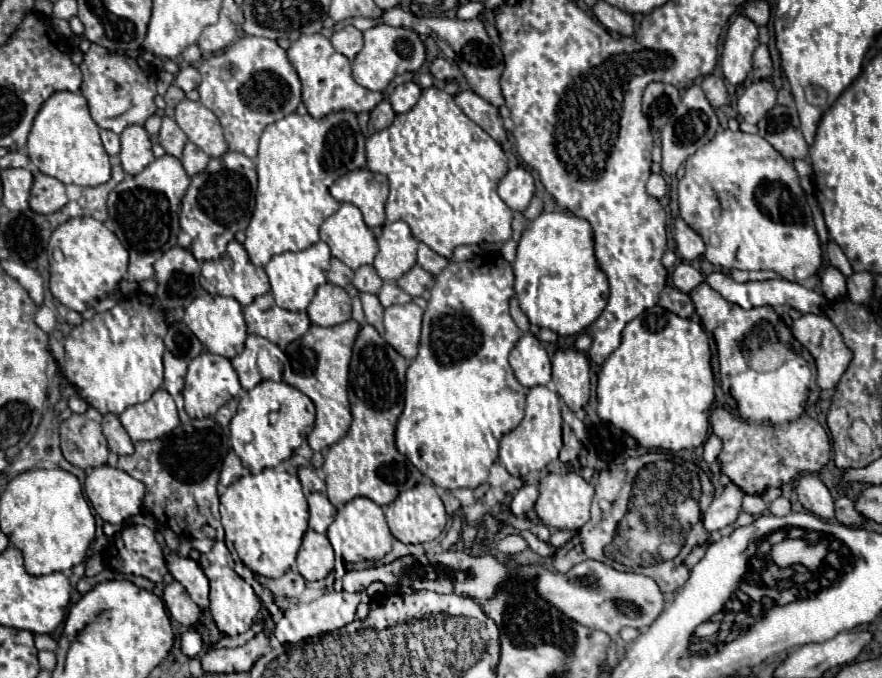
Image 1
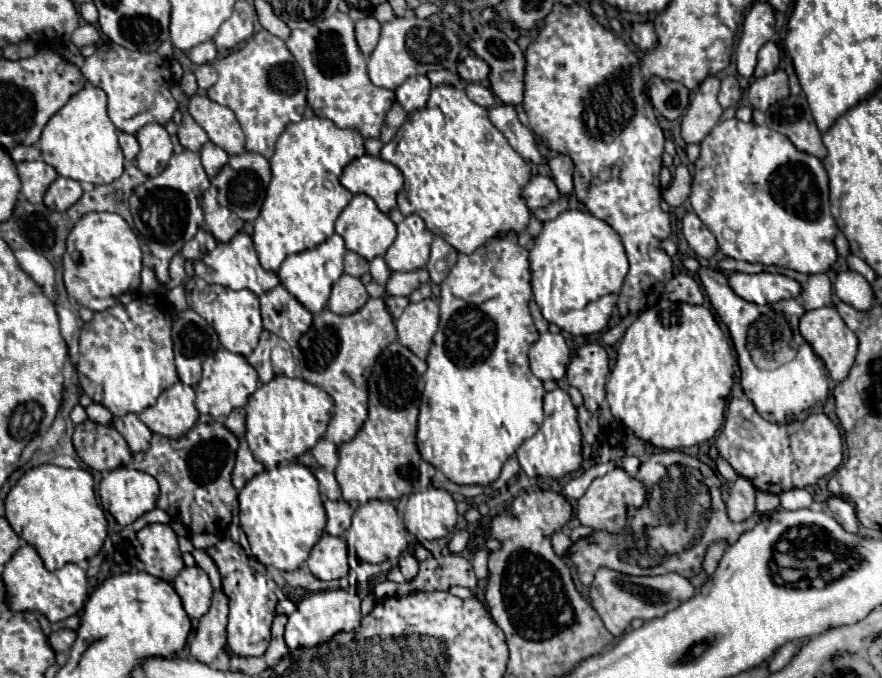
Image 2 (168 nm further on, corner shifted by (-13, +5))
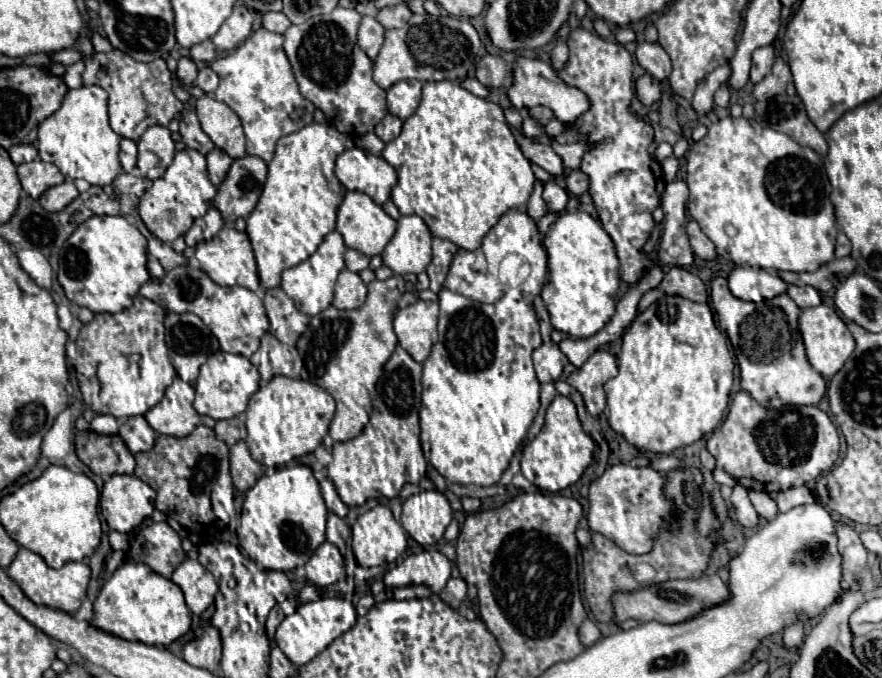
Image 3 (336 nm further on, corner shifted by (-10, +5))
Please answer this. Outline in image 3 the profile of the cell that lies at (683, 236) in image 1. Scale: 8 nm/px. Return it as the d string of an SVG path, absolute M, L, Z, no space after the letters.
M690 220L686 226L686 234L690 238L690 246L694 250L694 254L702 260L714 260L716 258L716 246L712 244L712 240L700 230L700 226Z

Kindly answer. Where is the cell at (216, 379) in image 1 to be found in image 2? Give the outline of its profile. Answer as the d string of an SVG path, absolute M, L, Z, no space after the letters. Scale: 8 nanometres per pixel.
M221 348L203 362L203 376L195 386L197 394L195 406L201 414L211 414L213 418L225 418L233 408L243 408L247 404L247 398L257 390L257 386L259 376L255 368L251 368L251 364L245 360L245 356Z

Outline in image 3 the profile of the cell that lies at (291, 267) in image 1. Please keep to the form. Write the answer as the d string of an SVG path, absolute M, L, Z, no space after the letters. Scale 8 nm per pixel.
M334 230L324 238L324 242L318 246L318 250L310 258L306 258L298 266L286 268L282 272L280 288L294 300L294 304L296 304L296 308L300 308L300 312L304 312L308 316L316 316L318 312L322 312L324 308L328 308L332 304L334 284L336 284L340 270L344 268L344 250L346 250L346 244L344 244L342 236Z

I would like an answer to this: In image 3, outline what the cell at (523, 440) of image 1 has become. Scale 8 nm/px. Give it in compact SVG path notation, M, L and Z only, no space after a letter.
M556 394L556 398L550 402L546 416L544 416L544 426L540 434L524 448L522 458L530 462L530 468L534 470L534 484L542 490L548 492L558 492L574 484L586 466L592 462L594 454L594 442L588 434L584 434L582 424L576 416L576 406L572 404L570 398Z

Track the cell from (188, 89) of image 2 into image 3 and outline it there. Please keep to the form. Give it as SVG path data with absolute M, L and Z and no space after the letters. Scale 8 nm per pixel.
M180 58L178 60L178 70L176 70L176 76L182 84L190 86L194 80L196 80L196 74L198 74L198 68L196 64L190 60L190 58Z

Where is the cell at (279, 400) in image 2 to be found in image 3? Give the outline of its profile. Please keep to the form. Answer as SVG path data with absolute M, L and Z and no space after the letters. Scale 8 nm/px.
M274 376L266 386L258 388L258 392L250 398L248 410L246 410L246 444L252 454L252 458L264 466L284 466L294 458L300 458L304 454L310 454L316 450L316 446L322 442L322 438L328 432L328 424L334 416L334 398L320 386L304 380L294 380L286 376Z

